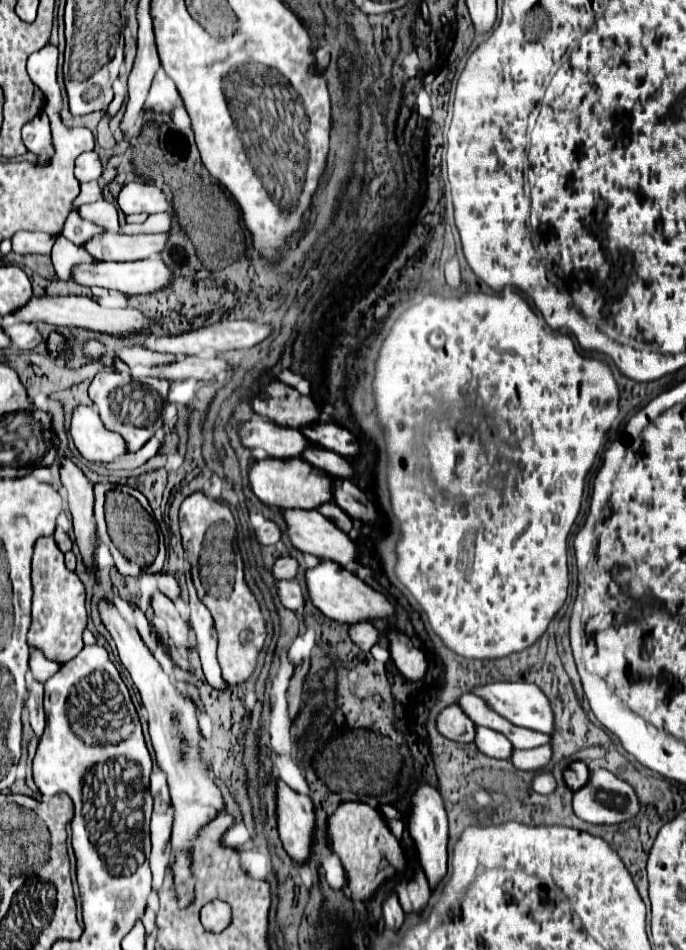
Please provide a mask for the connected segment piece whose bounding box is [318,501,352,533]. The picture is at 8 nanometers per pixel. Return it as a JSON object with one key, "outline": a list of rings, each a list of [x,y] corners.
{"outline":[[[330,501],[330,503],[322,503],[322,507],[318,507],[318,511],[326,517],[326,519],[330,519],[334,525],[338,525],[344,533],[348,533],[350,529],[352,529],[352,521],[350,521],[350,517],[334,503],[334,501]]]}

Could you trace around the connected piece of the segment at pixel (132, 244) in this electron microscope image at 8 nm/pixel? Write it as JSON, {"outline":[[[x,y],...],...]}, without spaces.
{"outline":[[[102,233],[94,235],[90,243],[84,243],[82,249],[98,261],[138,261],[158,255],[166,245],[168,235],[114,235]]]}

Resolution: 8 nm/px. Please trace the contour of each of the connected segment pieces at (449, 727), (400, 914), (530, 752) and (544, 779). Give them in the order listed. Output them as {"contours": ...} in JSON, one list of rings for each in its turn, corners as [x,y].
{"contours":[[[[458,705],[444,707],[436,717],[436,729],[446,739],[458,741],[458,743],[470,743],[474,741],[474,723],[462,715],[462,709]]],[[[390,893],[382,905],[382,911],[384,911],[384,919],[386,919],[386,925],[390,929],[398,929],[404,921],[404,911],[398,903],[398,897],[394,893]]],[[[542,745],[542,747],[536,747],[536,749],[526,749],[526,751],[524,749],[512,749],[510,761],[518,769],[538,771],[550,761],[550,755],[552,755],[550,745]]],[[[540,771],[540,773],[536,773],[534,779],[532,779],[532,787],[534,787],[536,793],[548,795],[550,791],[554,791],[556,781],[554,781],[554,777],[552,777],[548,771]]]]}

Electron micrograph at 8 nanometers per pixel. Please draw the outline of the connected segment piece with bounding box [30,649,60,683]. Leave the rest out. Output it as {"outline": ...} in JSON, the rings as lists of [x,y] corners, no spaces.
{"outline":[[[30,649],[30,669],[32,669],[32,675],[44,683],[48,677],[52,677],[60,669],[60,663],[52,663],[42,655],[42,651]]]}

